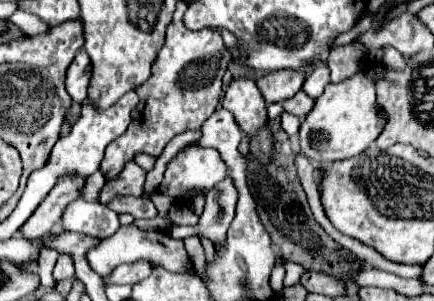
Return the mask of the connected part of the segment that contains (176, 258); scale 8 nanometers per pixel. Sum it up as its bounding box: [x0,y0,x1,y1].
[86,224,188,278]

